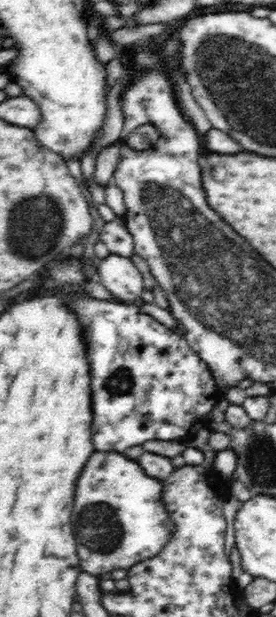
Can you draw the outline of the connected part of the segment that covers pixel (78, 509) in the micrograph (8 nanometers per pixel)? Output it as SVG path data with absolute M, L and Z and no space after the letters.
M96 451L86 469L82 469L74 495L74 539L78 541L78 557L81 569L97 577L114 569L130 569L141 561L157 556L171 538L175 525L162 501L163 480L146 477L137 461L124 457L122 453Z

